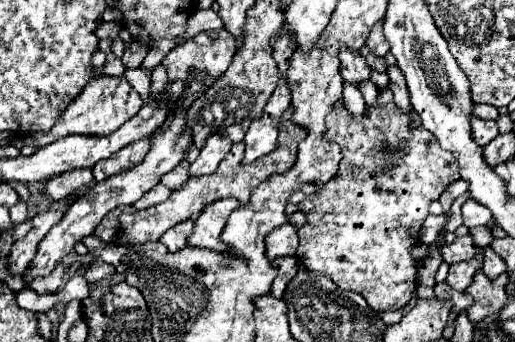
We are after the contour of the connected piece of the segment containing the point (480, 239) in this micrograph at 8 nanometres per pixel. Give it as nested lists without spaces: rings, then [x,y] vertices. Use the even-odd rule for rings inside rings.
[[[477,227],[475,231],[471,231],[471,235],[473,235],[473,239],[475,239],[475,245],[481,247],[481,249],[493,243],[493,231],[487,229],[487,227]]]

